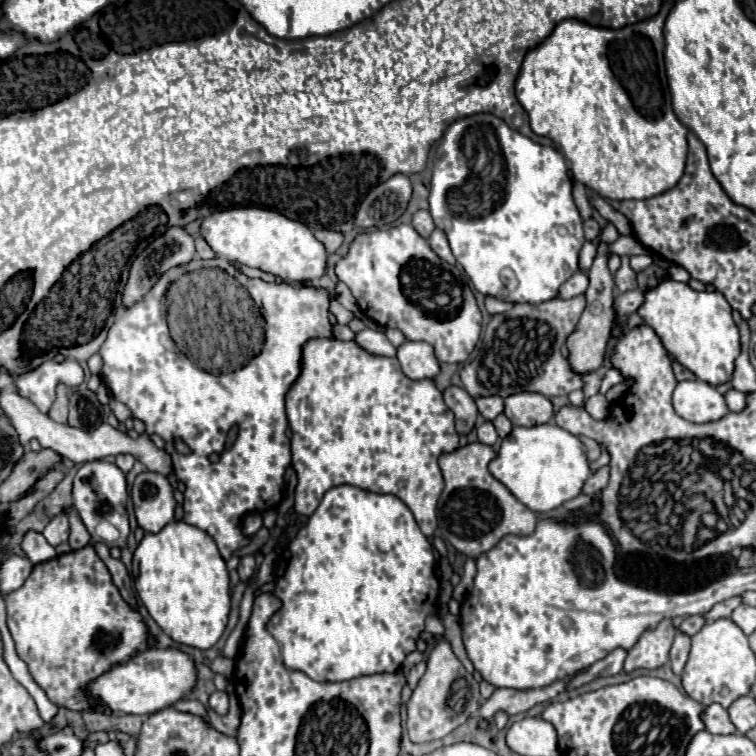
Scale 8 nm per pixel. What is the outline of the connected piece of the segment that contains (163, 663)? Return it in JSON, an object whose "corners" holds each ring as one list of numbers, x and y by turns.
{"corners":[[148,648,146,652,130,658,126,664,118,664,98,680,90,684,92,696,112,710,122,714,154,714,162,708,174,706,178,700,186,698,198,680,198,668,194,658,178,648]]}

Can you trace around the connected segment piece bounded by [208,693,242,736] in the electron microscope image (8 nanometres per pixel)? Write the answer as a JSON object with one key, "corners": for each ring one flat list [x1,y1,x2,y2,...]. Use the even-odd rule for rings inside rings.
{"corners":[[236,693,229,695,229,704,229,712,228,714,224,714,224,716,218,716,218,714,212,712,212,710,208,710,208,714,210,714,212,726,214,726,218,732,222,732,222,734,226,734,226,736,236,736,236,730,238,730,238,726,240,726,240,714,242,714]]}

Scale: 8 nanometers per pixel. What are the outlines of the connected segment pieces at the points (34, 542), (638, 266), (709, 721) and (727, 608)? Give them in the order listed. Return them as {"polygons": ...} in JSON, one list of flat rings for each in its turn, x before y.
{"polygons":[[[28,530,28,532,24,534,22,550,24,550,26,558,28,558,32,564,40,564,40,562,46,562,46,560,50,560,50,558,56,556,54,546,50,546,50,544,46,542,46,538,44,538,40,532,34,532,34,530]],[[646,254,636,255,630,258,630,266,634,272,642,272,642,270,646,270,650,264,652,264,652,258,646,256]],[[710,704,702,710,702,722,710,734,732,734,736,732,734,724,728,718,728,712,720,704]],[[738,596,730,598,730,600,726,600,726,602,718,602,708,614,704,614,704,618,706,618,708,624,714,622,714,620,718,620,718,618,728,618,738,604,740,604,740,598,738,598]]]}

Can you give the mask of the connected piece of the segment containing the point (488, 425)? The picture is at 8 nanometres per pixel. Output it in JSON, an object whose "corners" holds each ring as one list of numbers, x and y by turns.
{"corners":[[484,422,484,424,478,428,478,442,492,446,496,440,498,440,498,434,496,434,492,422]]}

